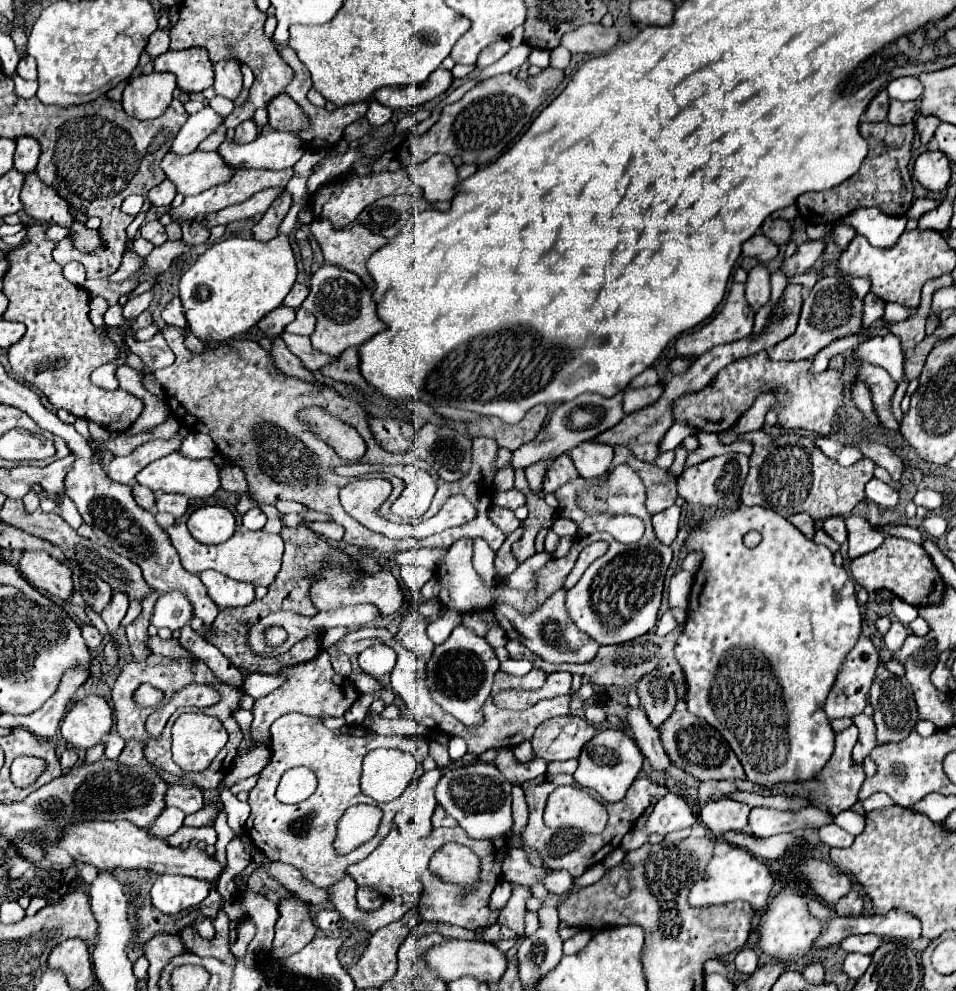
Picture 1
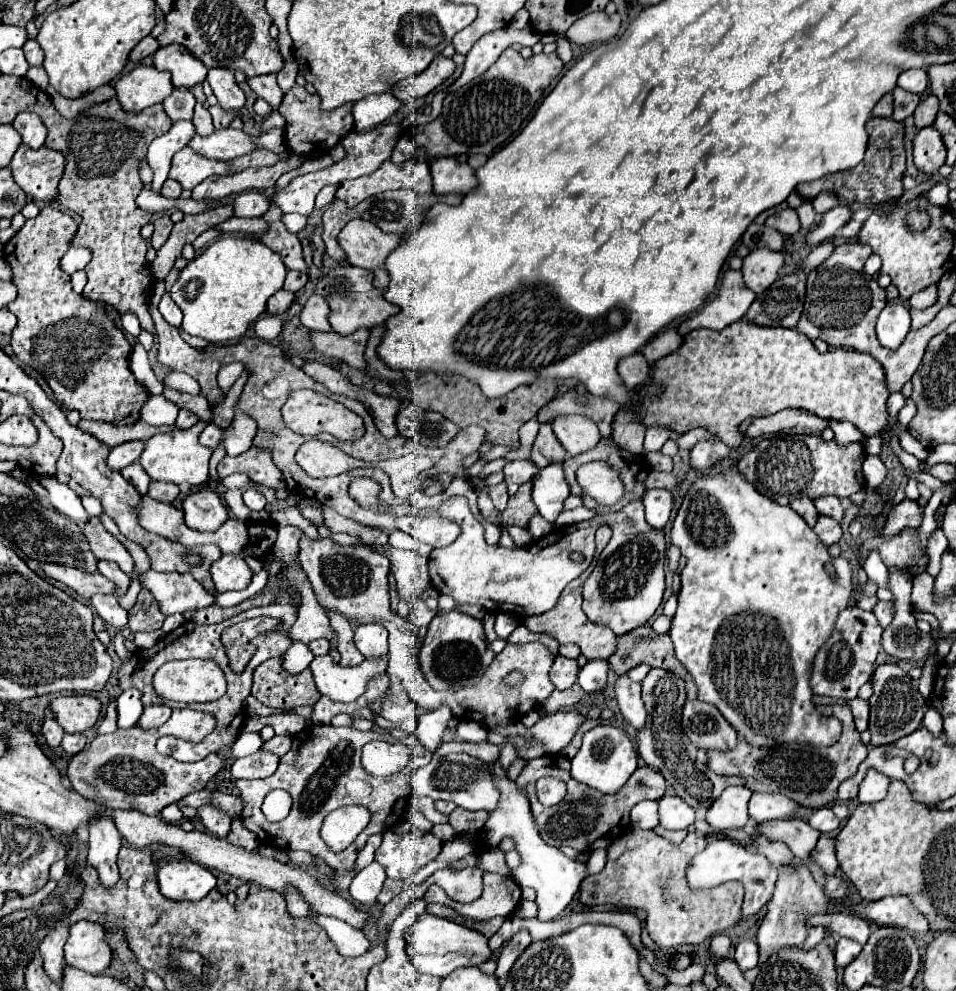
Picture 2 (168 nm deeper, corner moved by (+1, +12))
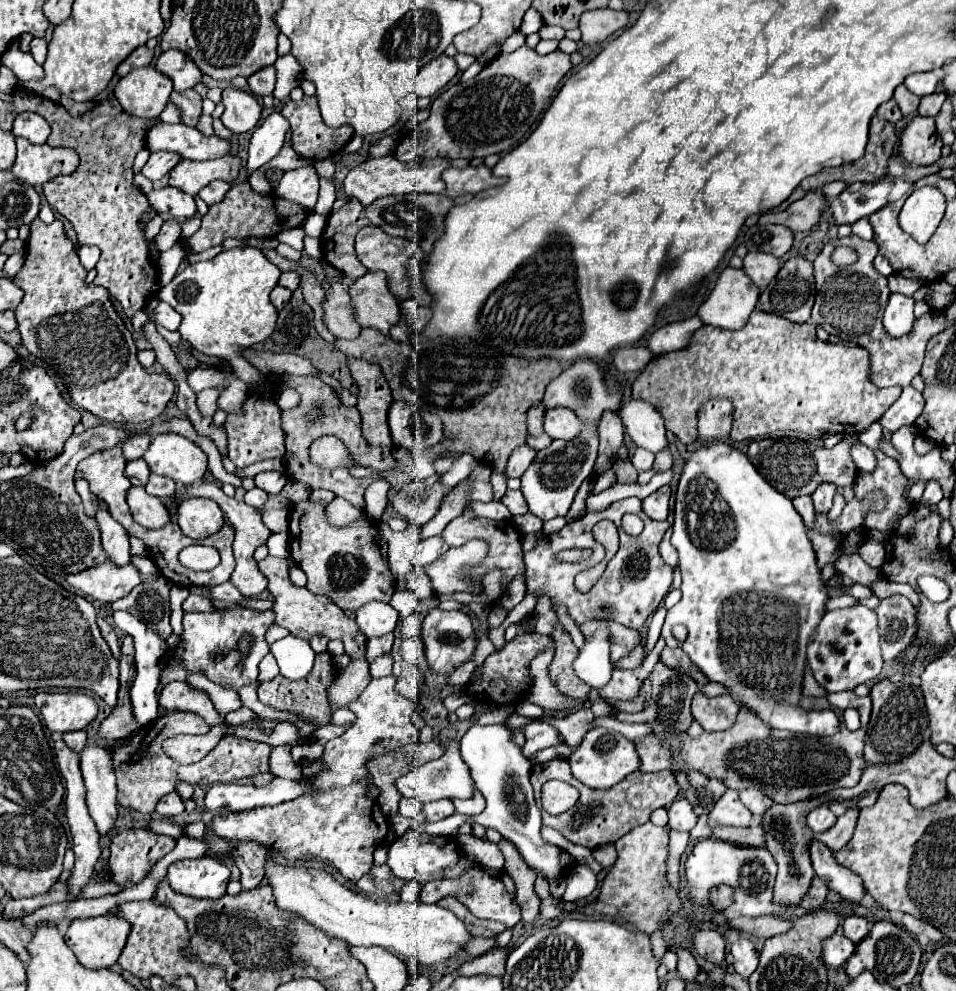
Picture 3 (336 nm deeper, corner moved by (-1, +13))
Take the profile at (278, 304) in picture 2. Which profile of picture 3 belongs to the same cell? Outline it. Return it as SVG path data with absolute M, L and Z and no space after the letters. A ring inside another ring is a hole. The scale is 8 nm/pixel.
M276 286L276 288L272 290L272 294L270 294L270 300L272 300L272 304L274 304L276 310L282 310L282 308L286 306L286 302L290 300L290 296L292 296L290 290L286 290L286 288L282 288L282 286Z

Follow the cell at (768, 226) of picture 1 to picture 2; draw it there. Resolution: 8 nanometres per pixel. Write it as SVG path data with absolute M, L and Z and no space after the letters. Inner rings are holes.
M790 207L784 209L784 211L778 211L778 213L772 215L772 217L768 217L768 219L766 219L766 225L772 227L772 229L776 229L776 231L780 231L780 233L786 235L786 237L794 235L794 233L800 229L798 215L796 215L796 211L790 209Z

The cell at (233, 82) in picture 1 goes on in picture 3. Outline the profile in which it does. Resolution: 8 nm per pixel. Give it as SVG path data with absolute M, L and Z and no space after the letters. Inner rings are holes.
M226 86L222 92L222 104L224 104L222 122L234 134L242 134L256 128L262 106L256 102L254 94L246 94L244 90Z

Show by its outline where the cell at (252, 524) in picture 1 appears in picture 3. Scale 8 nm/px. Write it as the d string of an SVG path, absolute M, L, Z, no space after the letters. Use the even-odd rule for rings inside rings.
M252 488L252 490L248 490L248 492L246 492L244 500L246 500L250 506L260 508L260 506L264 506L264 504L268 502L268 494L266 494L264 490L260 490L260 488Z

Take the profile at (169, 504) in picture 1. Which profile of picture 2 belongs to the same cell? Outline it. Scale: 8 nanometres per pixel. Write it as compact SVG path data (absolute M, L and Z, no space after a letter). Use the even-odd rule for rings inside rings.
M150 481L150 487L148 487L148 495L162 503L172 503L178 497L178 493L180 493L178 485L166 483L166 481Z

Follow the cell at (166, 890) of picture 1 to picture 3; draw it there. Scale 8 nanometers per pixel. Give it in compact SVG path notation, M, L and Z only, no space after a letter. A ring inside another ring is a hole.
M204 856L196 860L180 860L168 866L170 888L194 898L220 898L226 894L230 870L216 858Z

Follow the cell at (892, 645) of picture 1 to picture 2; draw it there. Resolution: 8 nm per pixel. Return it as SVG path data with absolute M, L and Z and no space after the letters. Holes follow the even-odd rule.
M878 601L876 607L872 609L872 613L876 615L878 623L882 627L888 627L892 623L892 615L894 615L894 609L892 609L892 601Z

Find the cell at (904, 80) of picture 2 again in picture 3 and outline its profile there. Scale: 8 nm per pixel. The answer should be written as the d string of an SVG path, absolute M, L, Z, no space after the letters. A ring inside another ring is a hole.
M920 72L920 74L910 74L904 80L904 86L908 86L912 90L912 94L916 96L928 96L936 90L938 78L934 72Z

